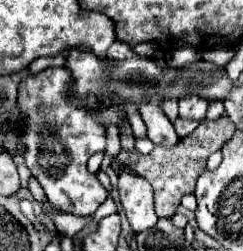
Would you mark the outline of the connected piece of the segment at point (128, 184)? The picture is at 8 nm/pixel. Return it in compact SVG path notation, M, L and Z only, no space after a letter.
M127 170L119 174L119 196L133 232L154 228L159 218L153 210L153 190L143 178Z

